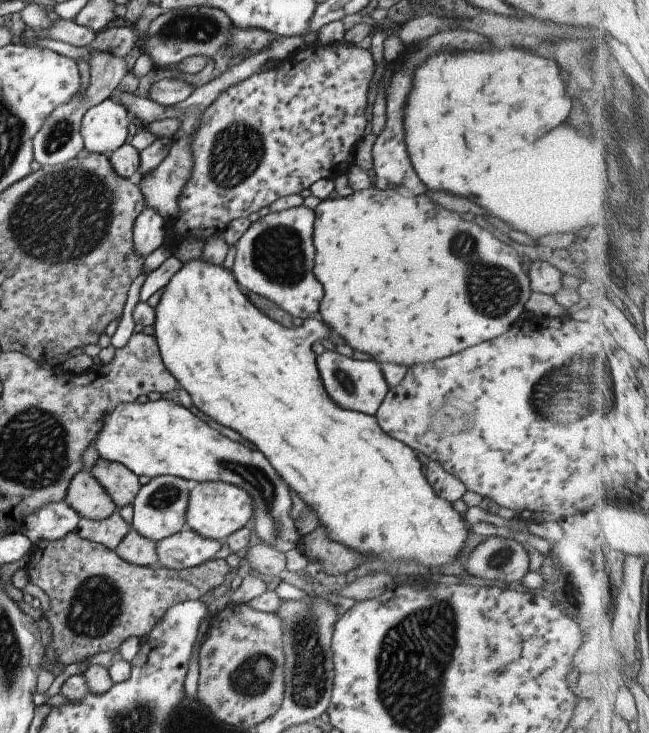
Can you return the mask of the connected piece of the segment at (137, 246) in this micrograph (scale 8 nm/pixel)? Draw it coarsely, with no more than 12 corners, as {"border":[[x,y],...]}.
{"border":[[145,208],[132,228],[133,252],[145,258],[163,243],[165,221]]}

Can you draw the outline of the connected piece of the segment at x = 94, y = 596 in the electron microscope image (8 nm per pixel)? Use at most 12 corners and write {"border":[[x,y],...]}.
{"border":[[76,531],[29,557],[68,666],[220,586],[224,553],[137,566]]}

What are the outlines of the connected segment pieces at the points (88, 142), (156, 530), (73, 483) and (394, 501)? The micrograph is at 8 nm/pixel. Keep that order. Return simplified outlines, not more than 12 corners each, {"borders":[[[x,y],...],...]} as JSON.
{"borders":[[[112,98],[80,120],[87,152],[108,155],[131,118]],[[151,477],[131,504],[132,529],[155,542],[185,528],[195,481]],[[87,470],[69,481],[64,501],[80,518],[117,510]],[[189,260],[153,337],[327,534],[443,566],[467,523],[413,450],[337,408],[311,344]]]}

